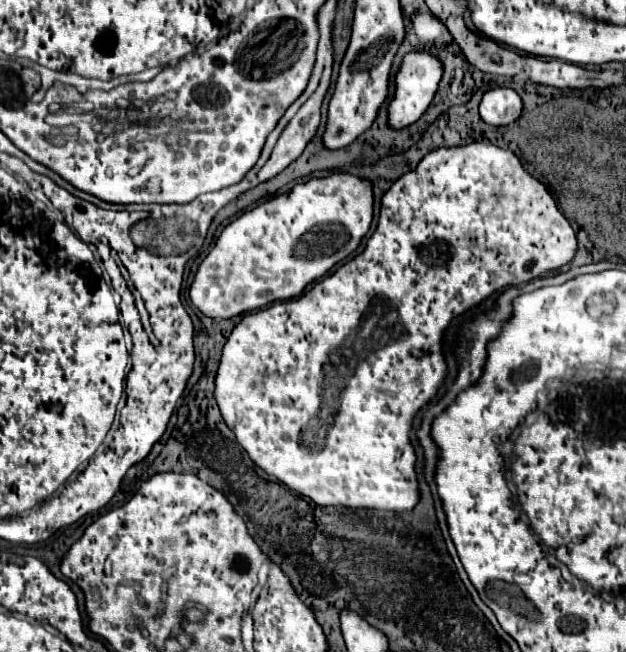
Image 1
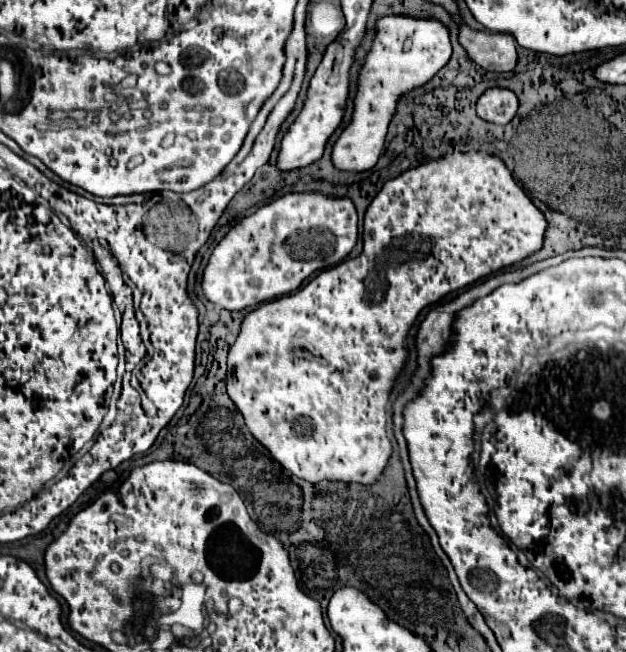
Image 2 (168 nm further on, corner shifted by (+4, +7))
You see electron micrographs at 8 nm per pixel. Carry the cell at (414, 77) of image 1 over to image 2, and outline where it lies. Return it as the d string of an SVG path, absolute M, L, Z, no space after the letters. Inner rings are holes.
M389 16L379 18L375 26L375 40L365 56L365 64L359 72L357 94L353 100L351 122L343 128L331 150L333 168L341 172L367 172L377 164L383 150L387 126L395 114L395 106L401 94L423 86L433 78L451 58L449 28L437 18L413 18L413 16Z

